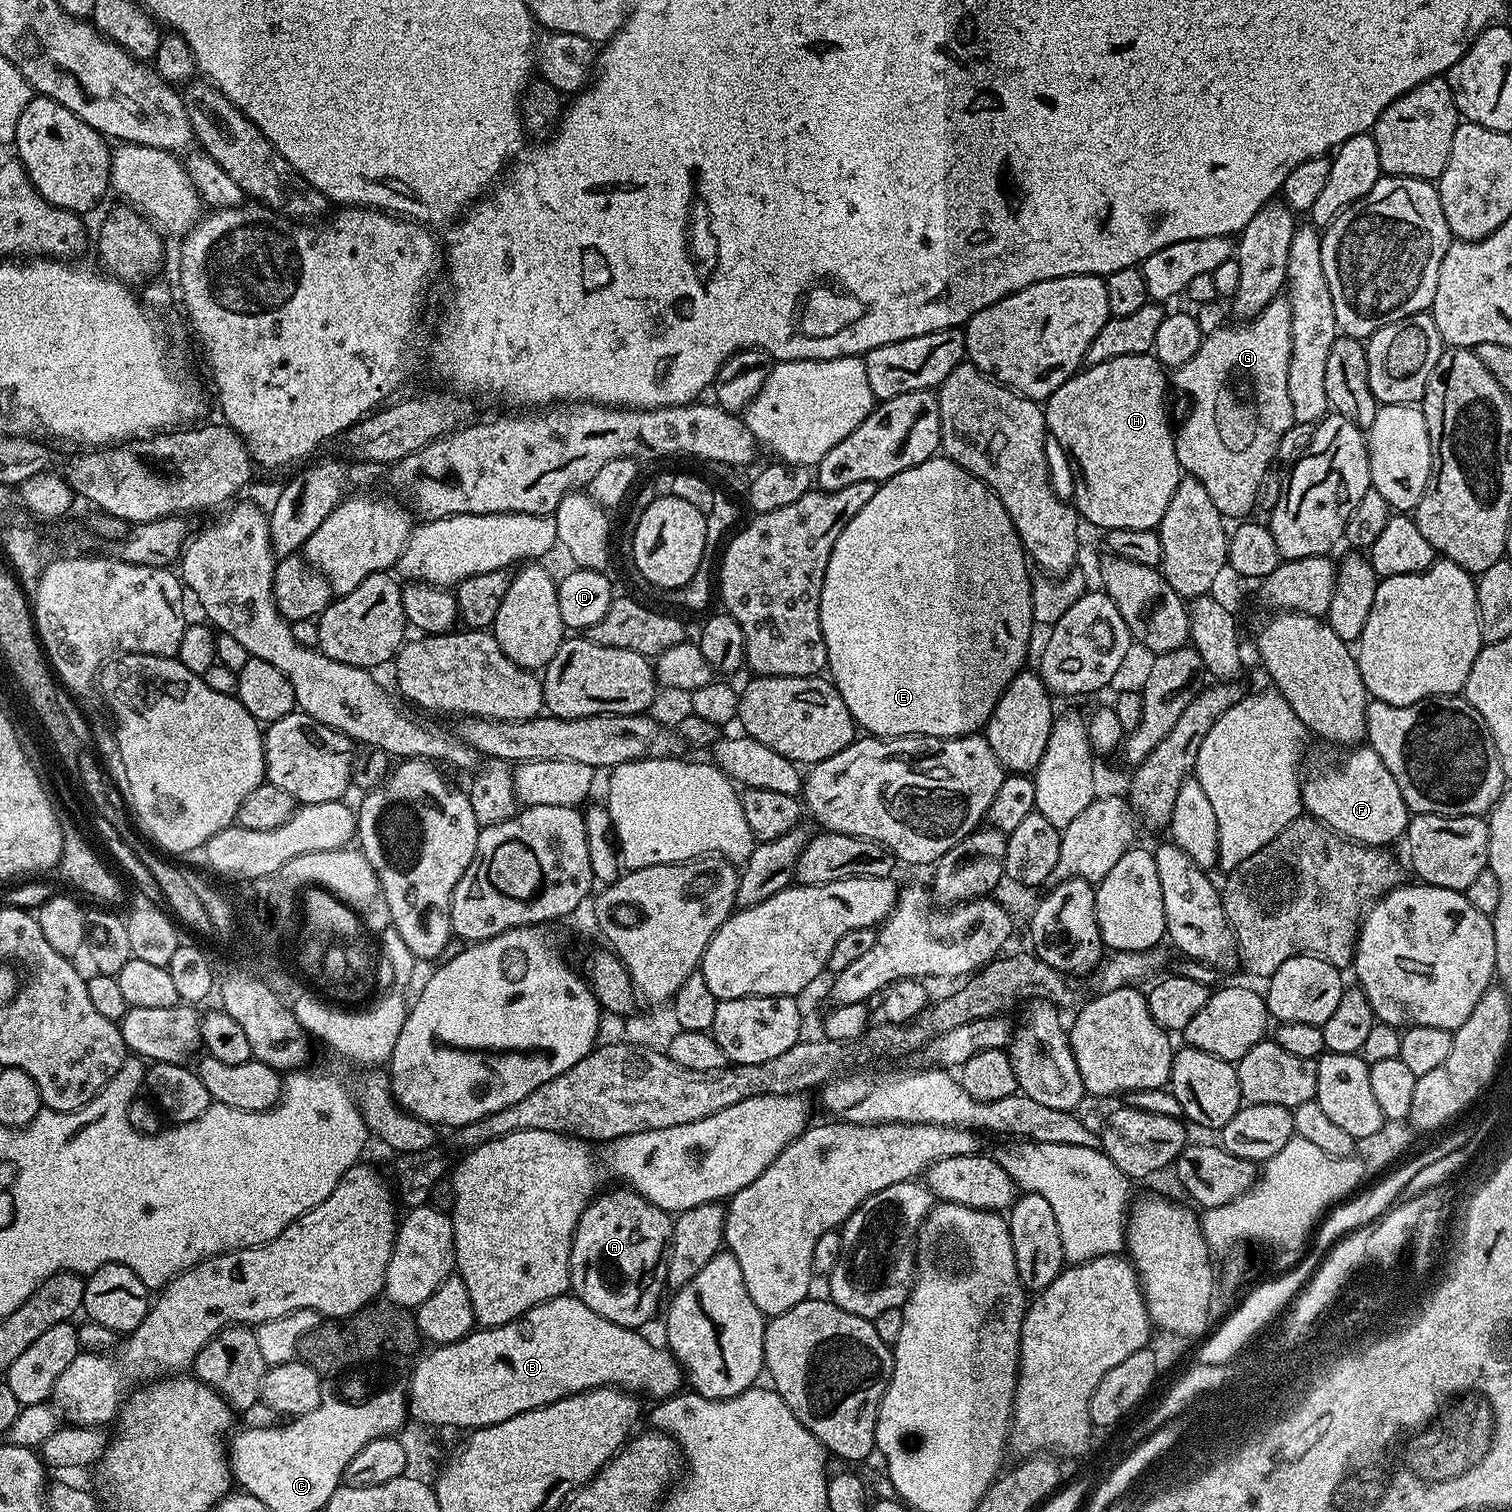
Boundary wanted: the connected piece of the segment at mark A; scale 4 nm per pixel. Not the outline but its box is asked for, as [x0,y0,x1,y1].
[568,1186,673,1329]

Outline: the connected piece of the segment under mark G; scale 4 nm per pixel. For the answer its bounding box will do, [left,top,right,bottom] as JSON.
[1170,298,1294,518]

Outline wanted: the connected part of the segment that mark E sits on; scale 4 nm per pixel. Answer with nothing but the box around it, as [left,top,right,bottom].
[820,454,1034,738]

